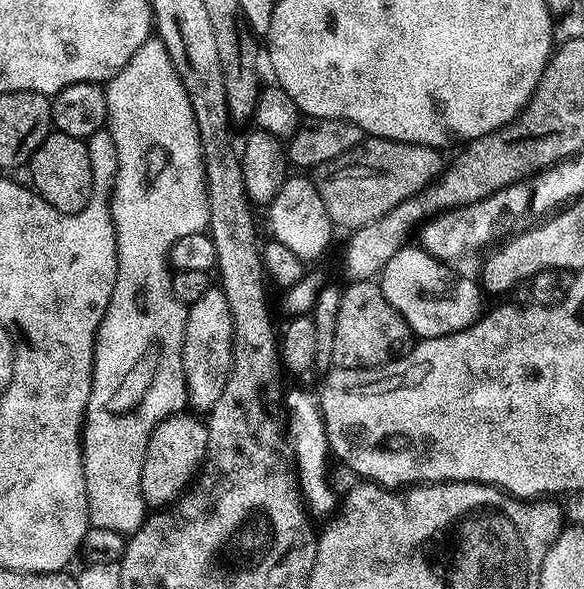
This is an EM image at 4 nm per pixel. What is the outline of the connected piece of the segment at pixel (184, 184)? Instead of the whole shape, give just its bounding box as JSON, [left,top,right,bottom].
[83,38,209,534]

